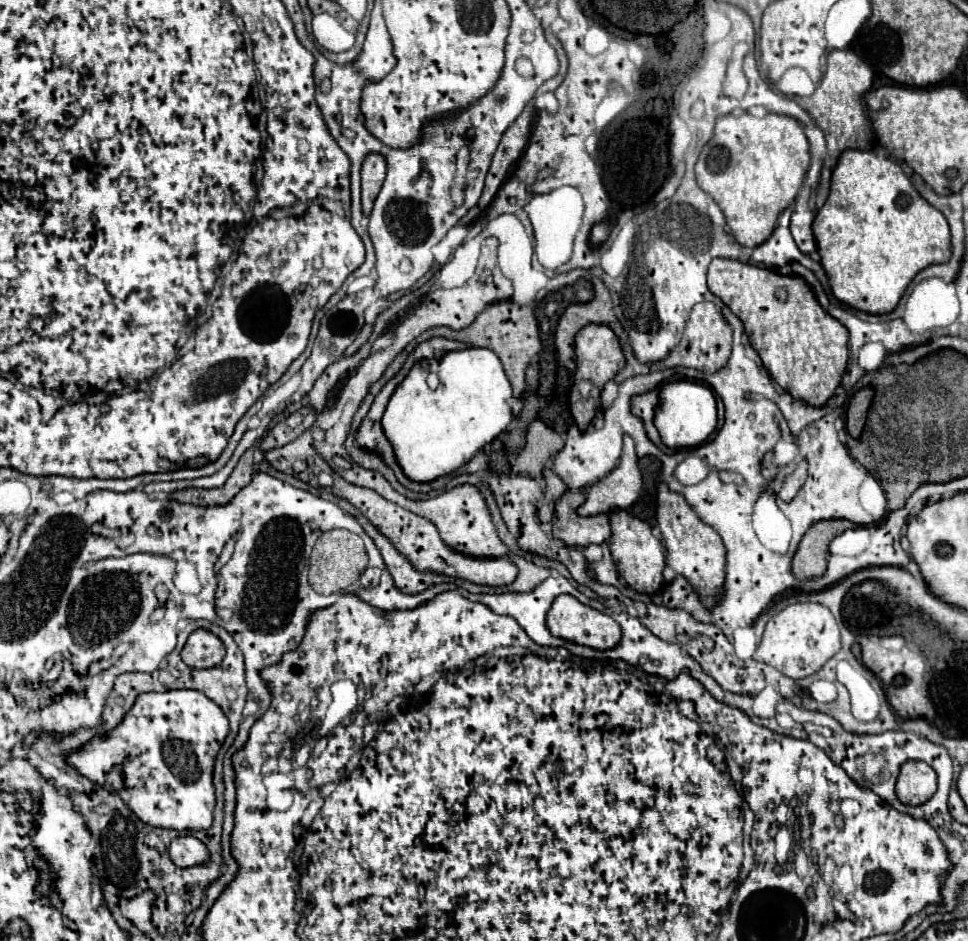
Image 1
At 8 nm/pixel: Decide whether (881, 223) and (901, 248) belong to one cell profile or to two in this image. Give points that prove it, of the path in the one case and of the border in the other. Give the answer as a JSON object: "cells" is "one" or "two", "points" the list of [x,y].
{"cells":"one","points":[[887,239]]}

